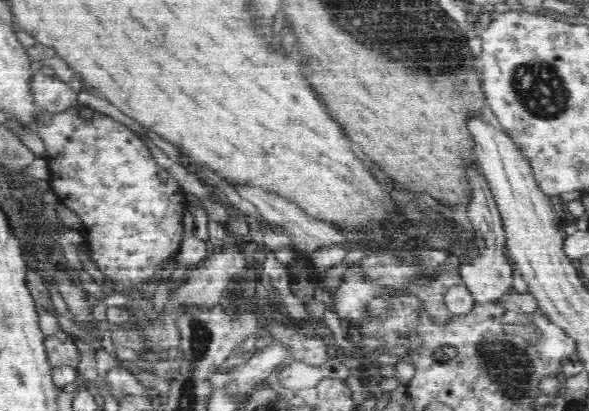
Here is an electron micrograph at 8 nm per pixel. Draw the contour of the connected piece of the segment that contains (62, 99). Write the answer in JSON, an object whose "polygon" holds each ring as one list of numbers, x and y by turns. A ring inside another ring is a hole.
{"polygon":[[37,72,31,82,35,103,42,110,59,112,77,103,77,94,71,83,59,77]]}

